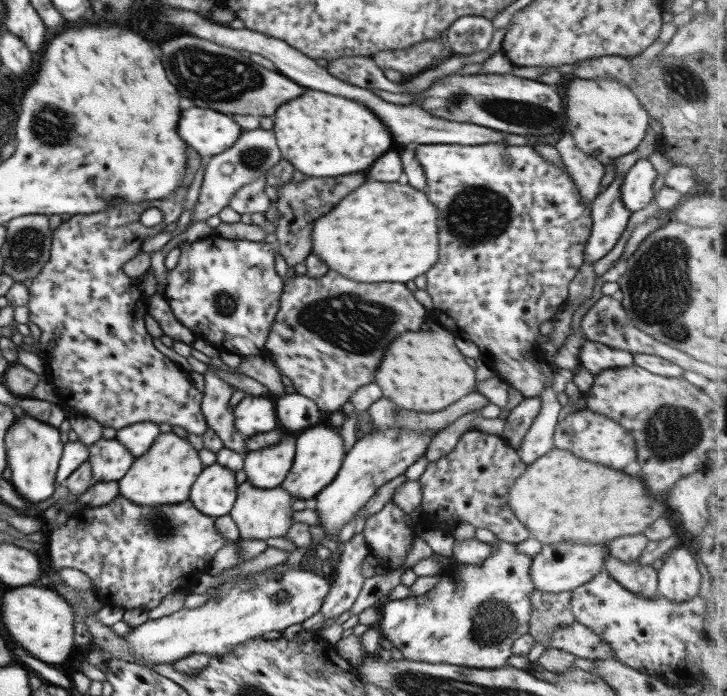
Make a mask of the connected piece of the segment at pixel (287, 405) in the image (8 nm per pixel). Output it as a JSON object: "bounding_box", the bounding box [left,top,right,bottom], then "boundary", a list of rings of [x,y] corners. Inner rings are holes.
{"bounding_box":[272,393,320,433],"boundary":[[[297,393],[283,394],[272,398],[276,421],[290,433],[298,433],[308,427],[320,424],[318,406]]]}

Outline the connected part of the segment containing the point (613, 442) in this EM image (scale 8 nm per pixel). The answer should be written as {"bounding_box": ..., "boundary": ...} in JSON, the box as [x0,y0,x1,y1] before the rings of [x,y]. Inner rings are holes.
{"bounding_box":[552,408,635,470],"boundary":[[[587,408],[568,413],[563,420],[554,426],[552,443],[555,448],[573,452],[577,458],[597,462],[609,466],[613,470],[621,470],[635,460],[635,444],[633,438],[613,420],[597,414]]]}

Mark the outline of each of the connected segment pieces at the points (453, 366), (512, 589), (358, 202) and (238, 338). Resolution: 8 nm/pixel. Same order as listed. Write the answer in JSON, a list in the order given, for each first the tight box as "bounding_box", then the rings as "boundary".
[{"bounding_box":[375,332,473,412],"boundary":[[[403,332],[385,350],[385,356],[375,372],[375,384],[381,388],[383,398],[393,400],[397,406],[415,412],[437,412],[457,402],[473,390],[473,370],[455,348],[453,336],[447,332]]]},{"bounding_box":[377,540,533,668],"boundary":[[[495,540],[493,543],[487,544],[491,548],[491,555],[485,559],[481,565],[463,565],[457,564],[451,570],[451,576],[443,575],[437,585],[433,586],[431,590],[415,596],[408,597],[402,600],[388,601],[381,609],[380,621],[377,624],[377,630],[381,634],[381,638],[386,638],[391,642],[393,651],[401,656],[402,659],[411,660],[413,662],[423,662],[429,664],[449,664],[451,666],[463,666],[467,668],[503,668],[507,665],[507,659],[512,655],[511,645],[515,639],[518,639],[522,634],[528,632],[528,620],[530,617],[531,603],[530,594],[533,592],[533,583],[529,576],[530,564],[532,558],[515,551],[515,543],[502,542]]]},{"bounding_box":[311,182,437,282],"boundary":[[[365,182],[355,192],[349,192],[339,204],[313,221],[311,250],[329,270],[341,272],[349,280],[357,282],[409,282],[415,276],[427,272],[437,262],[437,208],[429,204],[423,192],[407,184],[381,184]]]},{"bounding_box":[162,236,284,356],"boundary":[[[207,236],[203,239],[197,239],[195,242],[187,243],[184,247],[179,247],[180,255],[178,263],[174,268],[169,269],[167,273],[167,284],[163,288],[162,295],[170,306],[171,312],[177,322],[189,329],[196,338],[201,338],[212,344],[220,352],[242,356],[263,354],[264,342],[266,341],[268,330],[275,321],[275,315],[278,309],[278,300],[283,288],[284,279],[277,273],[274,267],[274,255],[276,254],[275,244],[265,241],[251,242],[250,240],[229,240],[226,238],[213,238]]]}]

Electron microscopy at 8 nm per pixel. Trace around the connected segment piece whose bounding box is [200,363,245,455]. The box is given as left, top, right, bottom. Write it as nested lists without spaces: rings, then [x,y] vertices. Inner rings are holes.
[[[213,363],[206,364],[206,366],[207,369],[202,374],[204,388],[200,400],[200,411],[206,426],[221,439],[223,447],[244,455],[244,439],[235,428],[232,408],[228,403],[232,387],[215,375],[213,369],[219,369],[219,366],[213,365]]]

